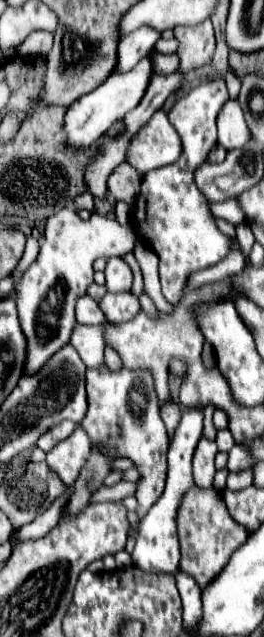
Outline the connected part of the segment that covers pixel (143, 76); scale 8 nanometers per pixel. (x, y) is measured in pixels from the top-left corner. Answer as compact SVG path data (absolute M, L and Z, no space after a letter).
M147 55L131 71L113 73L101 87L79 97L75 103L71 103L71 107L65 115L65 131L67 131L71 147L73 149L89 147L101 135L105 135L105 131L115 121L121 121L125 117L125 113L135 109L139 105L139 101L143 99L143 93L147 91L147 81L151 79L151 73L153 73L153 59L151 59L151 55Z

